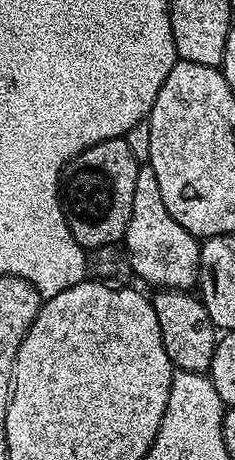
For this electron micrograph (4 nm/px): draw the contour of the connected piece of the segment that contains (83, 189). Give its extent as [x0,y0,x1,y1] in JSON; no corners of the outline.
[59,137,141,251]

